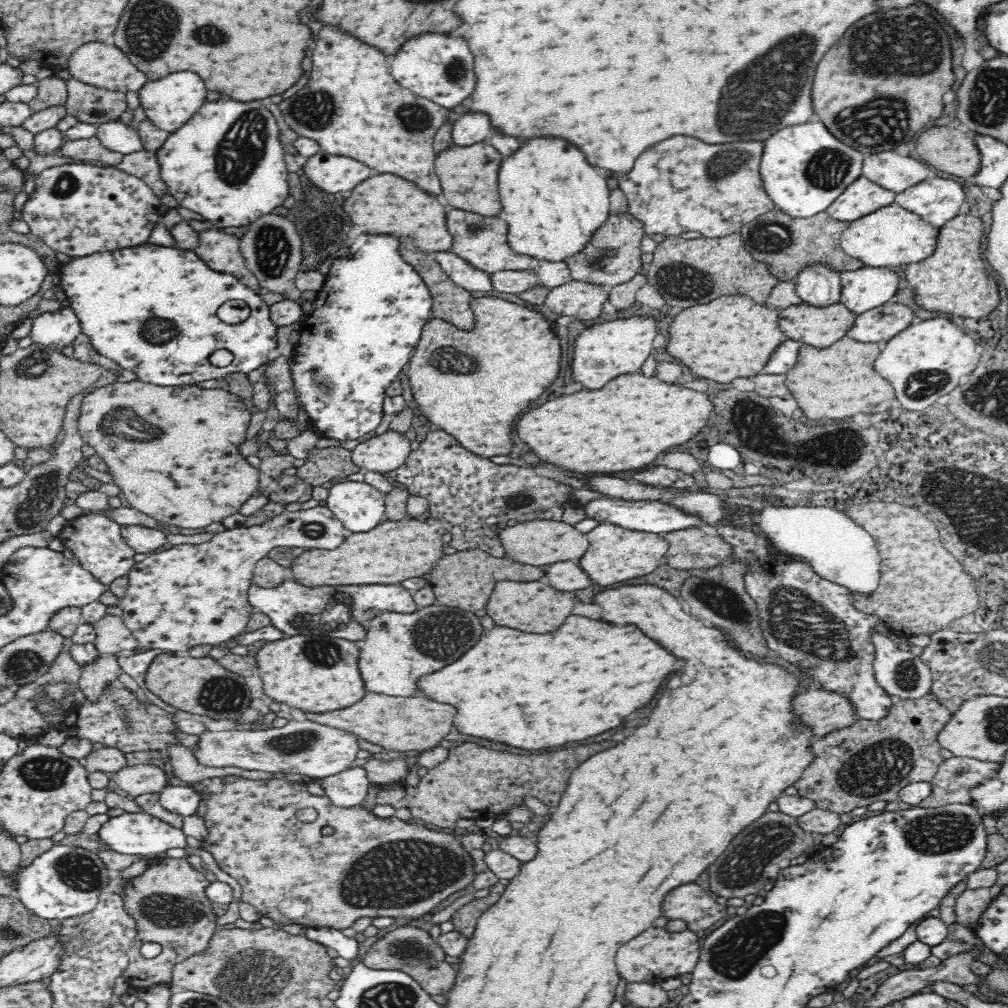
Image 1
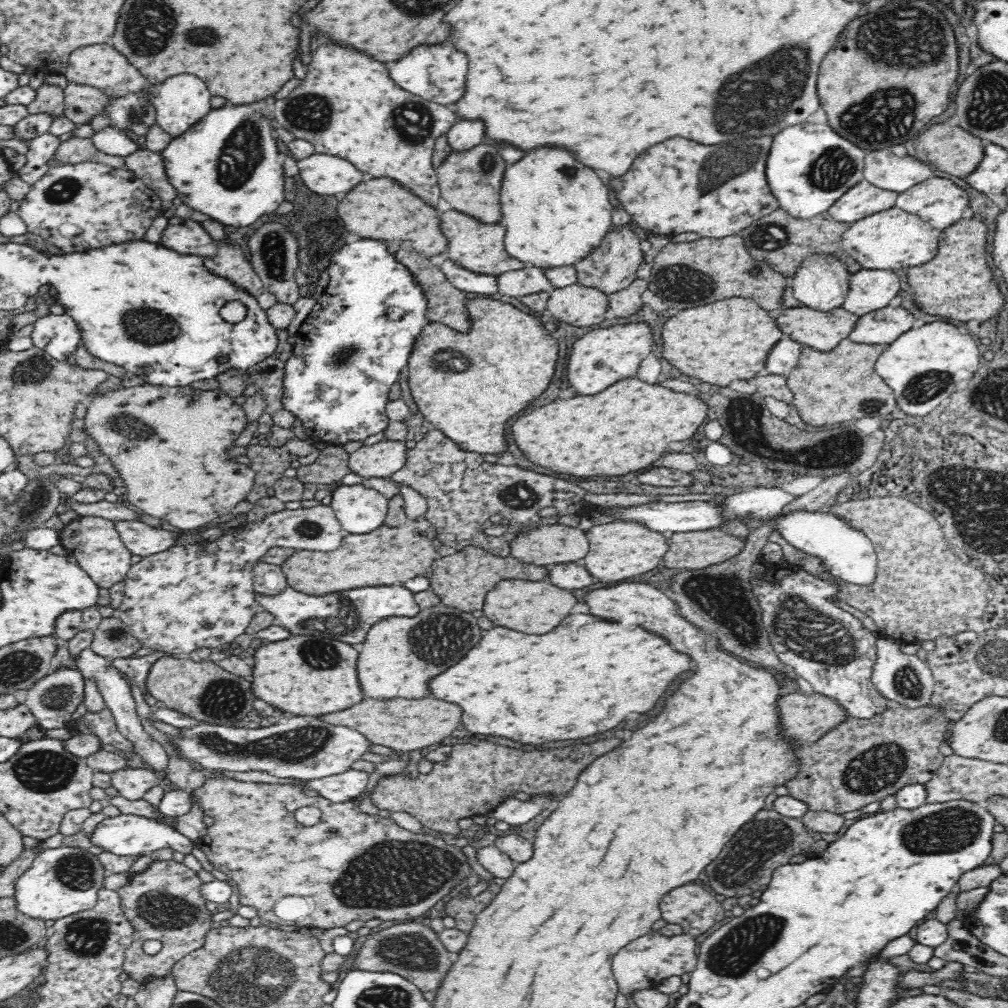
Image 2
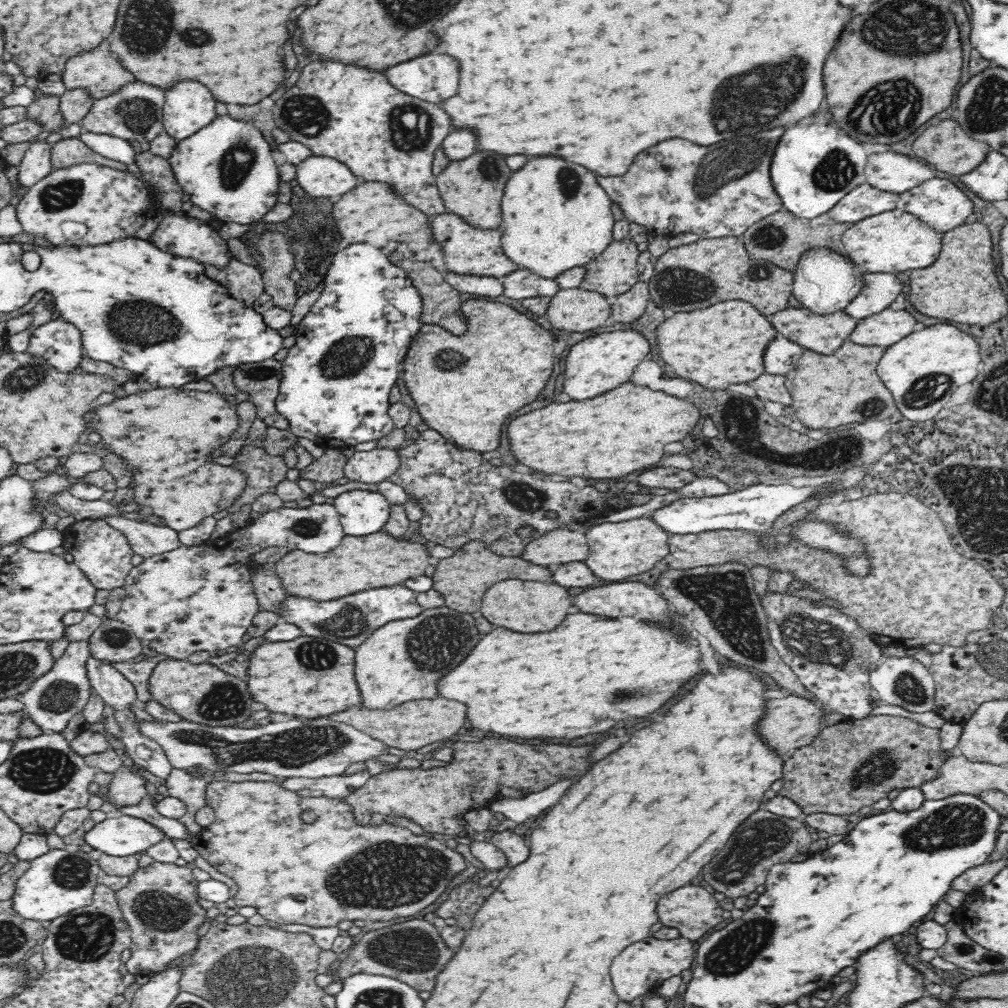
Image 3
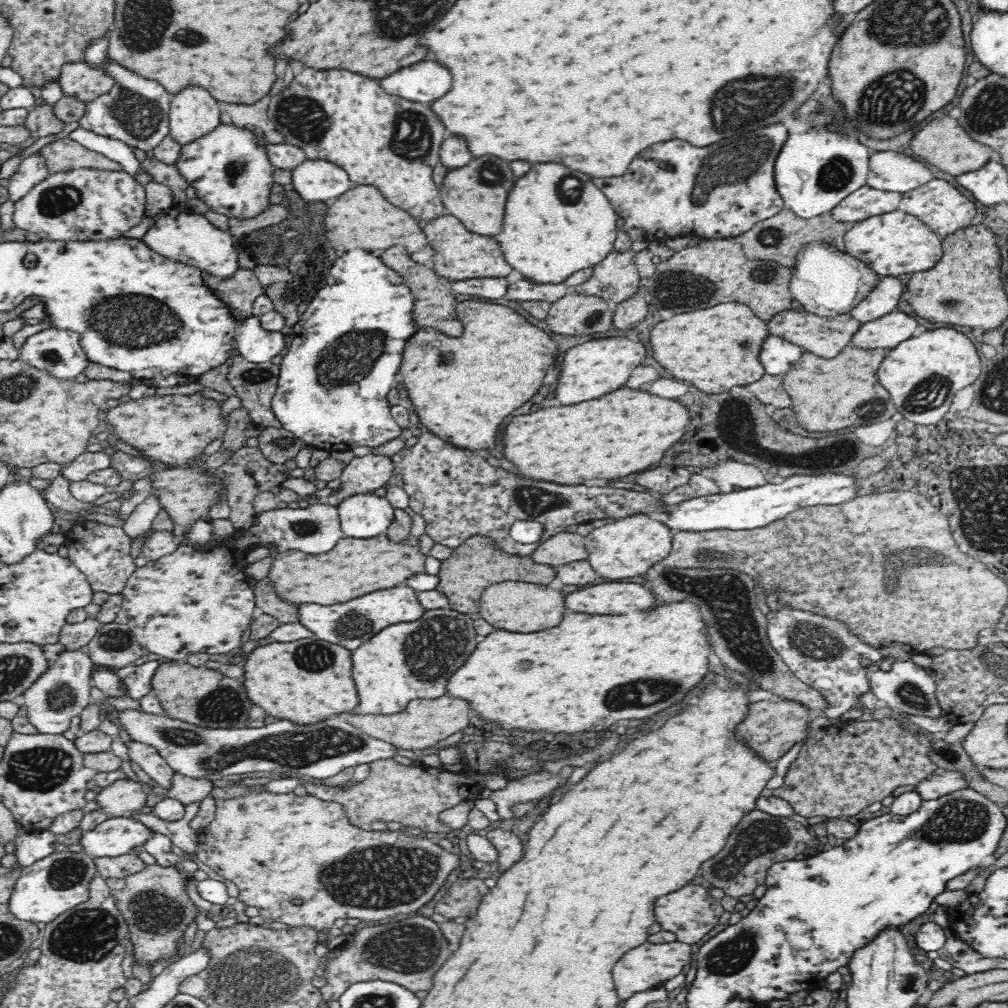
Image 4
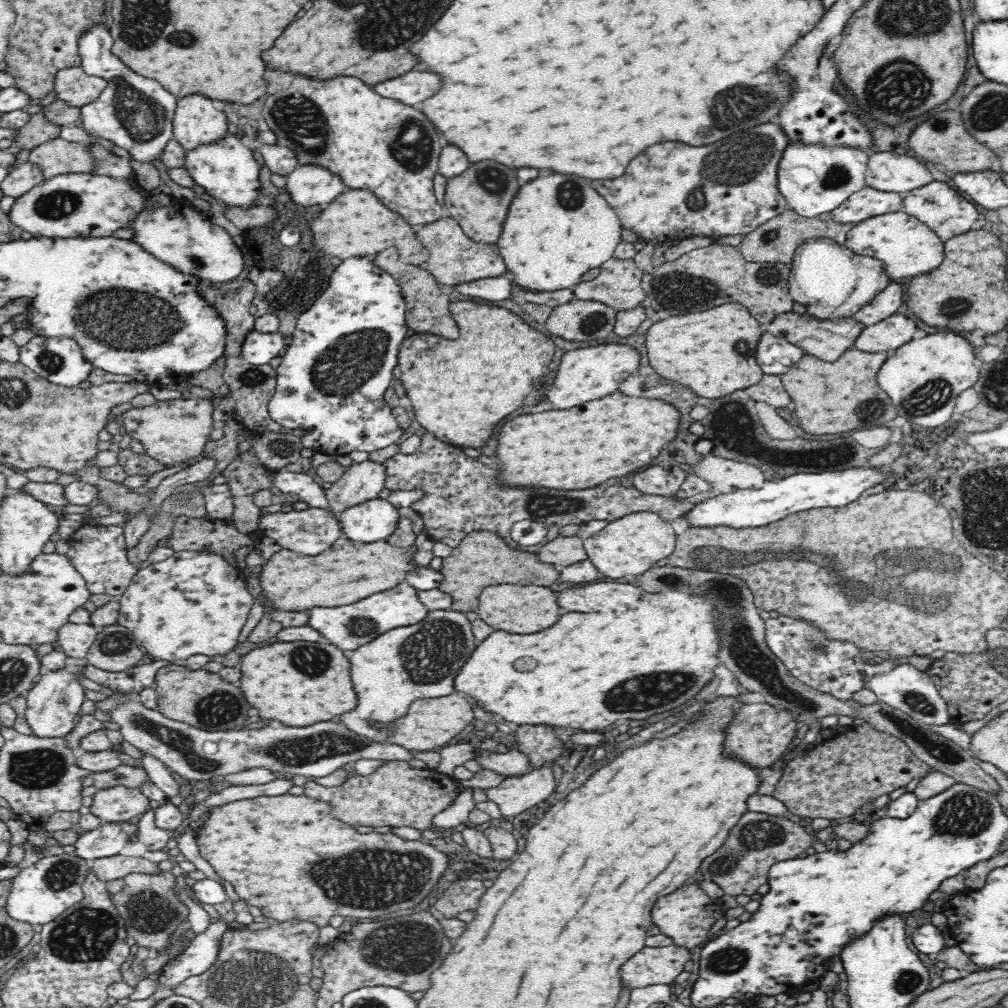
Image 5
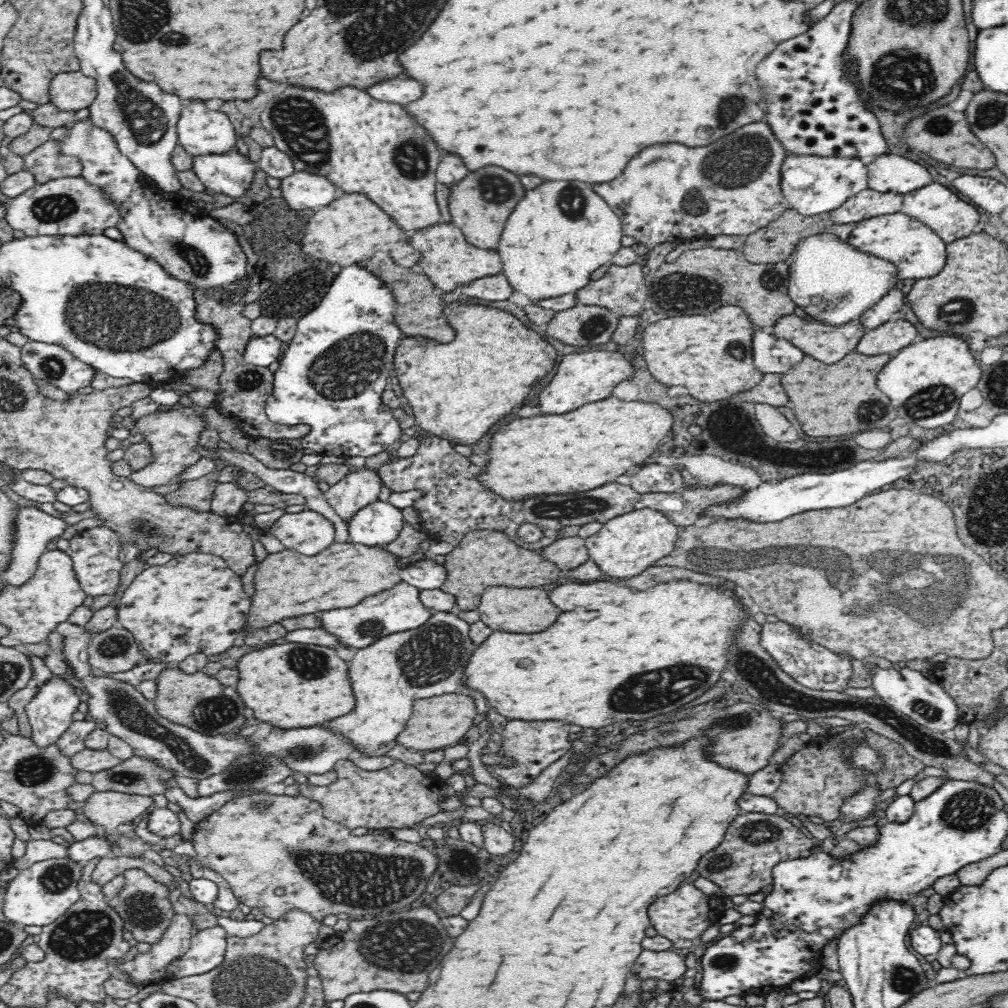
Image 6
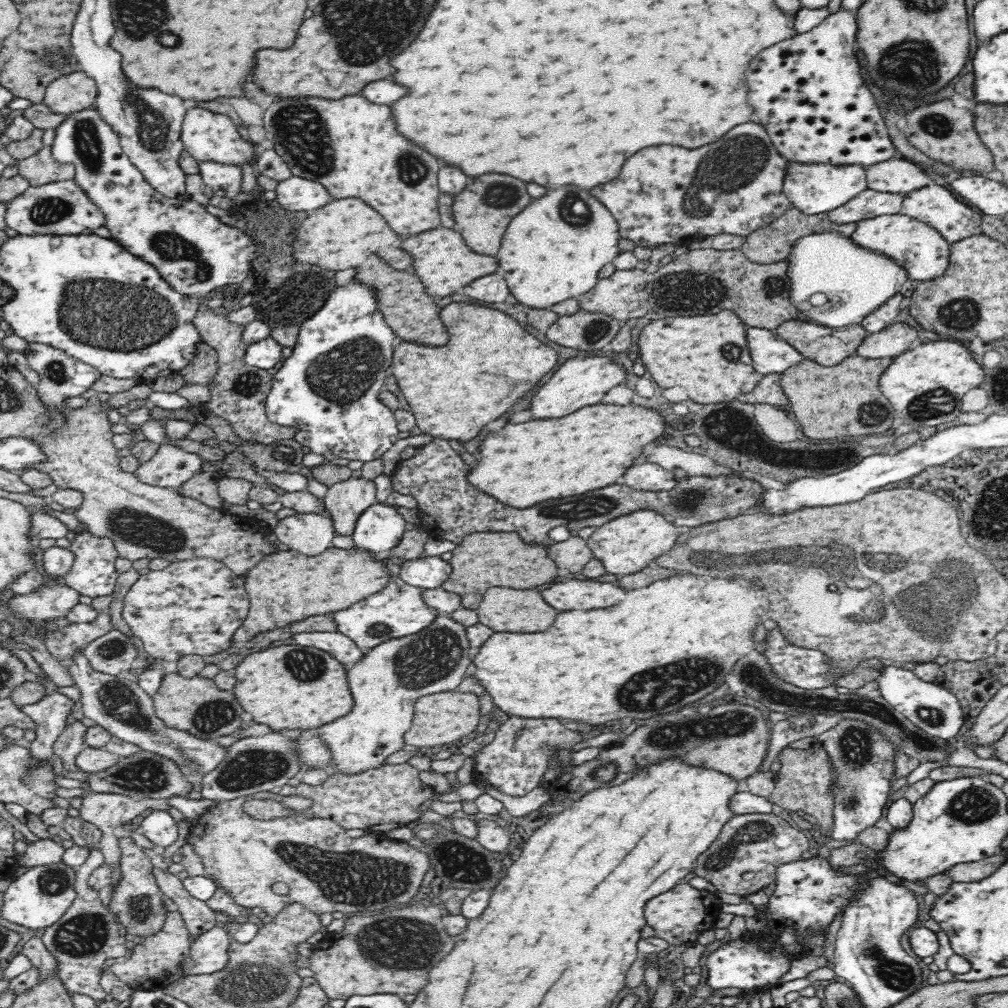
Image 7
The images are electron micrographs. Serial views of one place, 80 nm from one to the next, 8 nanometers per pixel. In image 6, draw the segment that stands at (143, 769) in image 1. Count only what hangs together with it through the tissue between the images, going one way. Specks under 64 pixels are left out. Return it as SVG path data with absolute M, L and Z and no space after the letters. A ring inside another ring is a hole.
M95 790L86 799L82 814L102 829L102 835L110 843L106 858L122 858L125 855L118 846L120 830L152 808L154 799L151 796Z

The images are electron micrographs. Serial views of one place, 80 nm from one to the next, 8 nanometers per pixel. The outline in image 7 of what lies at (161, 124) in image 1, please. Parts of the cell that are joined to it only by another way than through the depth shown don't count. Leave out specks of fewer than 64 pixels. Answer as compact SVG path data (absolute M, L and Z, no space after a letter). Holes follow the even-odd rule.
M190 108L186 112L181 128L181 139L185 151L199 163L210 161L235 168L242 168L246 164L253 168L258 158L255 153L256 145L240 135L236 125L227 115L214 114L204 108Z

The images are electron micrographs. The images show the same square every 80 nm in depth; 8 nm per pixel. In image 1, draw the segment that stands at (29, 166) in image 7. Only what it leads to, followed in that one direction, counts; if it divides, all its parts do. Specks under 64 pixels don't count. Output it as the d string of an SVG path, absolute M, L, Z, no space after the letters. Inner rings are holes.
M96 136L80 140L68 139L60 146L58 154L73 158L75 162L92 162L106 167L118 166L123 157L123 154L105 149Z

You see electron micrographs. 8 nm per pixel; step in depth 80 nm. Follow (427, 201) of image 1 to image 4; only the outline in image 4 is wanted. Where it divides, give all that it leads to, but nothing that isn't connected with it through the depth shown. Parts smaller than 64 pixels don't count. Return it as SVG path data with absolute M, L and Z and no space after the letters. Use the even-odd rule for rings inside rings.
M358 186L344 192L326 208L324 214L326 238L336 251L348 252L352 248L362 250L385 250L391 246L402 245L406 254L418 252L428 246L422 224L406 211L388 203L374 186Z

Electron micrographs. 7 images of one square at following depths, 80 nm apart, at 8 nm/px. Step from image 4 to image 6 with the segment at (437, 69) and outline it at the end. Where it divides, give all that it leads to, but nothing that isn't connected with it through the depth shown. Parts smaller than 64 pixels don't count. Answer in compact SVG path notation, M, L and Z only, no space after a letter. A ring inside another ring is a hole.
M400 74L398 78L392 78L392 80L374 84L374 86L368 90L368 94L370 94L372 98L384 100L384 102L398 102L398 104L414 102L416 98L422 96L422 92L424 92L424 90L422 90L420 82L410 80L410 78L406 78L404 74Z

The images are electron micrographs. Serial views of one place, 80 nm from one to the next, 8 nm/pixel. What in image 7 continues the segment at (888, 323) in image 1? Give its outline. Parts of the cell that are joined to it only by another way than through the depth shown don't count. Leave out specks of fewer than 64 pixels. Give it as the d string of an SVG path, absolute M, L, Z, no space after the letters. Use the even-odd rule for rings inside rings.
M894 323L880 332L869 334L858 348L858 354L864 358L893 358L910 350L916 338L914 328Z

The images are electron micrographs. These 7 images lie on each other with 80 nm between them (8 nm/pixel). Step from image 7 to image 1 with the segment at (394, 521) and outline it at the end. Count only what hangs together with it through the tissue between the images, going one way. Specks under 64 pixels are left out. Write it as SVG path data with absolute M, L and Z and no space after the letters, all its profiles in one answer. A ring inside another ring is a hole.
M345 481L329 489L327 508L351 533L365 533L385 520L385 494L366 481Z

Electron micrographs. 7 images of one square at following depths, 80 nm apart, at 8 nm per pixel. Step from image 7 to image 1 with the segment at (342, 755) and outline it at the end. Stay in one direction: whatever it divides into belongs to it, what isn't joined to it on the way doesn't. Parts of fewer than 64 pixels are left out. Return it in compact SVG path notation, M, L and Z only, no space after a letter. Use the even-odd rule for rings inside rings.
M438 603L421 607L420 612L379 613L371 619L365 639L356 641L359 648L359 669L368 693L391 697L414 697L418 692L418 680L424 674L432 674L456 662L470 646L480 638L470 638L474 634L482 636L480 618L472 612Z

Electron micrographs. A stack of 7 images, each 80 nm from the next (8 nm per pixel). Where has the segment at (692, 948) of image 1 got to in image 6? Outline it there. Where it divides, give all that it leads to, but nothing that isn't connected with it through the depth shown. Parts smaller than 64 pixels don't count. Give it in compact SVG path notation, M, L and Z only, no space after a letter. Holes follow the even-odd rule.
M643 950L631 968L638 978L655 978L658 980L675 981L688 970L684 960L670 951Z

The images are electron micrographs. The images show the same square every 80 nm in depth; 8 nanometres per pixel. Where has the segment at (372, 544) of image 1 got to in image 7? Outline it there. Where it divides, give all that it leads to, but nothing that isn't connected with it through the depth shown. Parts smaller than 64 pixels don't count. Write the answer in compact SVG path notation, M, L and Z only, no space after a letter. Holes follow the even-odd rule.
M332 546L314 557L293 550L276 551L256 562L243 577L250 608L230 644L249 641L258 633L290 626L308 617L350 608L386 586L388 569L366 549L343 550Z

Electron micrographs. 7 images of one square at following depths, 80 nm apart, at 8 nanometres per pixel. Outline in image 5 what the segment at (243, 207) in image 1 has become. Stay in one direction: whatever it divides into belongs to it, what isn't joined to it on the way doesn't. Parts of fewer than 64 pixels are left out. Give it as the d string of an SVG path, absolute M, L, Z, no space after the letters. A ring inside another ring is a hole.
M230 133L217 143L210 143L207 145L200 145L194 150L187 151L184 169L194 177L198 185L202 186L206 193L214 196L220 203L226 203L226 206L253 206L252 201L256 200L258 190L260 190L260 164L254 159L252 150L249 150L242 140L238 139Z

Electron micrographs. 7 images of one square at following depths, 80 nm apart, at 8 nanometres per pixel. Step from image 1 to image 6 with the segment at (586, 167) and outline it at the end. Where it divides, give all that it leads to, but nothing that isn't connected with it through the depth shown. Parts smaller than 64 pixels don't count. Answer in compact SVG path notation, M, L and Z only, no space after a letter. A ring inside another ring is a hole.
M548 182L540 190L528 192L526 198L510 214L506 228L498 243L498 254L502 270L513 292L524 294L530 304L556 298L565 294L576 295L591 280L591 274L601 266L609 264L611 258L621 248L622 223L612 207L608 206L590 184L582 182Z

